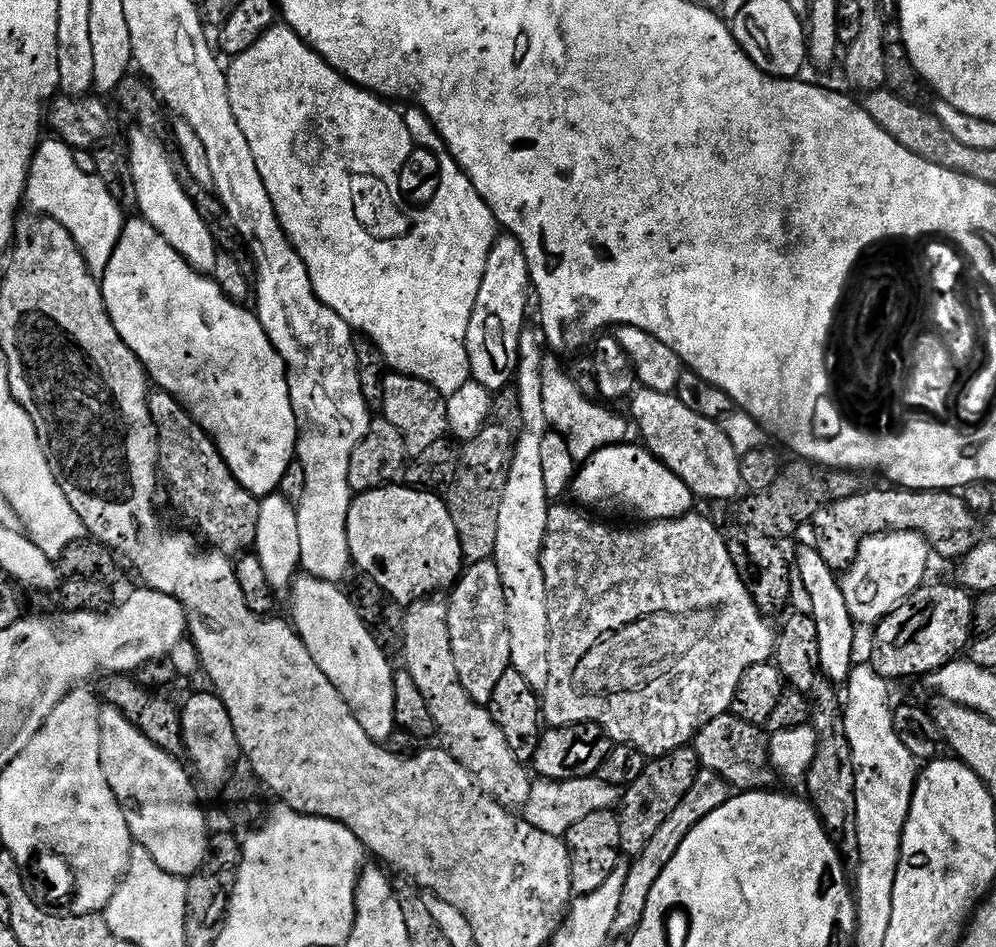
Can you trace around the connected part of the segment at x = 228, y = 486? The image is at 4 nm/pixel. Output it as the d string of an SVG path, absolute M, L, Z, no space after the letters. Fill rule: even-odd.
M159 390L149 391L148 405L156 436L160 439L162 480L172 491L177 510L193 524L191 527L201 537L204 535L212 543L209 545L215 551L225 554L248 552L255 542L260 500L251 496L234 478L216 444L192 419L185 405L168 392Z

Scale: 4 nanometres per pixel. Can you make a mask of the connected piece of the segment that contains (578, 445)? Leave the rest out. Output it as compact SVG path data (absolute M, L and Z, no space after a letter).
M546 354L542 356L542 360L543 416L549 429L565 438L570 454L578 464L584 463L598 449L607 448L611 444L623 444L629 439L629 421L610 412L606 409L609 407L601 403L595 402L595 405L584 395L583 390L564 372L557 355Z

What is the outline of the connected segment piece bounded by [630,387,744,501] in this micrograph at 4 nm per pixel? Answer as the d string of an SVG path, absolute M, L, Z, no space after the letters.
M641 387L632 393L631 404L631 419L635 431L636 428L640 431L639 439L643 447L653 452L670 471L678 474L678 478L682 478L682 482L686 482L692 491L693 497L735 501L741 495L744 488L740 469L741 453L734 450L730 438L726 438L723 427L717 421L694 414L694 410L689 410L671 392L659 393L658 390Z

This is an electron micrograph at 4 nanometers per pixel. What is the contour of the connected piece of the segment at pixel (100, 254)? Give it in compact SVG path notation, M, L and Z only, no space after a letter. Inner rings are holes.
M59 138L51 139L41 139L36 147L28 175L27 207L32 207L29 209L33 213L48 216L54 222L66 226L92 275L103 277L110 262L110 254L126 223L125 209L96 175L82 174L82 170L78 170L73 149Z

